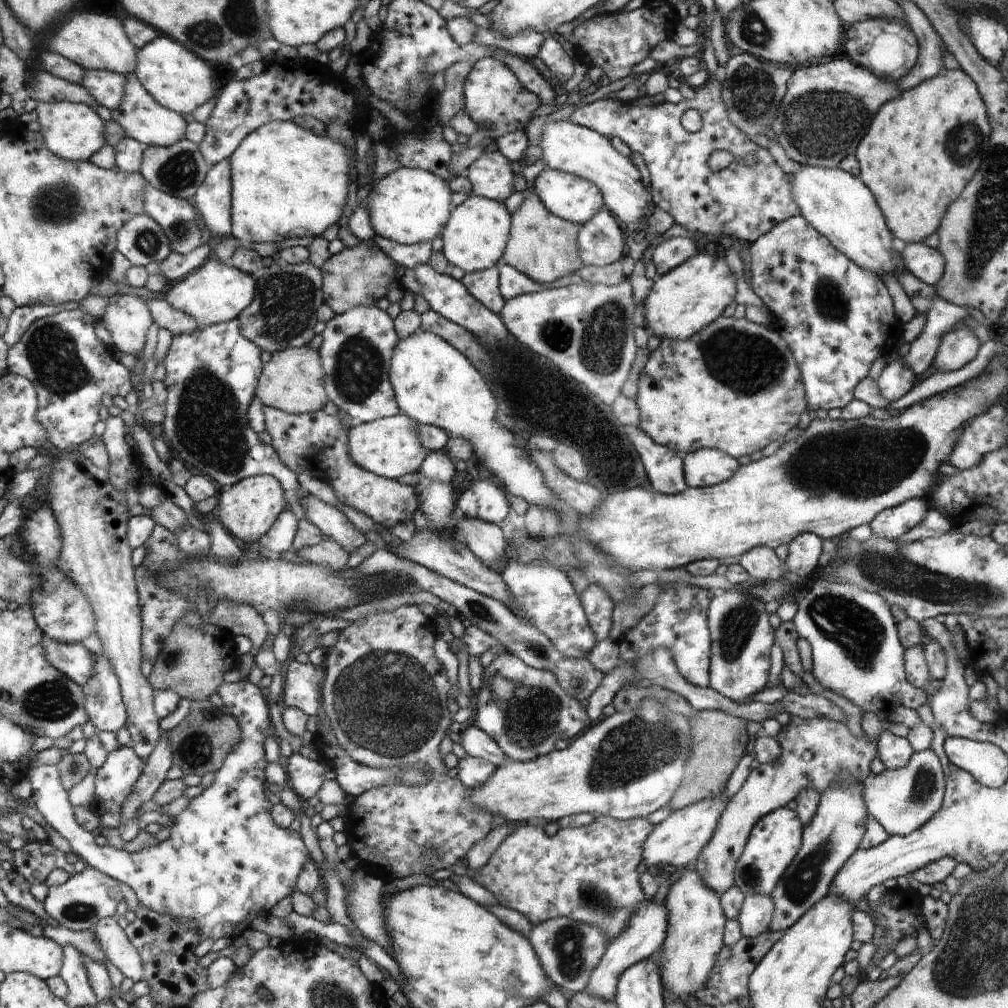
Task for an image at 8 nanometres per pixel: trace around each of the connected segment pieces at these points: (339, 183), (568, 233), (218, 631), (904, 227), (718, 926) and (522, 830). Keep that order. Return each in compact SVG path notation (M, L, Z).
M270 121L244 139L229 161L232 236L242 244L317 237L342 216L352 150L328 135L319 135L294 121Z
M533 186L527 189L528 192L530 189L533 190L531 194L523 202L516 203L516 212L512 216L512 232L502 263L513 266L538 284L549 285L586 265L579 253L578 234L581 226L551 213L542 204Z
M178 620L165 638L161 654L153 662L149 678L150 686L158 689L176 691L182 699L209 699L224 682L224 674L236 667L239 658L235 654L235 634L212 623L190 626Z
M945 69L932 80L921 82L886 104L870 125L870 136L855 151L861 166L860 180L877 198L890 230L905 243L922 243L938 232L947 209L972 180L988 148L991 126L977 83L962 69Z
M683 870L682 877L675 882L665 897L665 905L669 908L669 921L667 937L659 954L659 964L661 965L661 979L665 982L665 990L680 1002L686 1004L690 996L696 998L696 994L705 986L709 976L718 960L718 954L722 951L723 930L727 918L720 902L720 896L713 889L705 886L704 881L695 871Z
M604 815L596 817L596 820L587 827L558 829L554 836L547 836L542 827L536 827L532 825L518 824L514 827L496 849L496 852L492 854L490 860L486 863L484 868L481 868L474 880L485 886L493 895L498 904L505 906L509 909L517 910L522 916L525 916L529 923L535 927L537 924L544 923L548 919L556 919L558 917L566 917L570 920L574 919L590 926L601 928L609 942L616 937L619 937L622 932L625 931L625 926L629 923L629 918L633 914L633 910L639 907L639 904L644 900L644 892L640 890L640 884L638 884L638 866L640 862L643 862L642 849L644 848L645 840L652 834L655 826L649 823L649 820L645 818L637 818L630 820L616 820L612 817L605 817Z

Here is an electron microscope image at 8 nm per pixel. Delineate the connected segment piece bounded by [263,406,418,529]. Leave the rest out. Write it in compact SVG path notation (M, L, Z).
M264 406L265 431L271 436L271 444L276 449L281 461L295 473L310 472L313 479L327 482L334 490L334 494L340 503L364 512L368 518L389 529L396 524L402 524L412 518L412 514L418 508L417 500L414 500L414 487L412 485L403 485L396 480L387 479L368 472L360 468L349 455L349 437L347 430L353 426L354 422L349 422L347 427L340 423L340 416L326 414L323 410L313 412L312 415L293 415L282 412L274 407Z

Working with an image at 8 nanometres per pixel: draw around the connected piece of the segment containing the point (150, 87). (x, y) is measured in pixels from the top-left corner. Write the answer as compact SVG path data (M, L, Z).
M162 34L138 50L134 74L155 101L181 114L192 114L198 106L208 102L218 90L214 70L204 62L204 59L200 60L198 55L186 50L185 45L174 42L174 39Z

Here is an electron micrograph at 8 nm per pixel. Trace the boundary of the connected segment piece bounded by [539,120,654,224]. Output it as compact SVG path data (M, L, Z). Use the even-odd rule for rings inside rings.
M568 120L551 121L545 125L539 145L543 148L542 158L546 161L545 168L574 173L597 185L605 196L606 208L609 208L610 212L623 223L648 223L649 217L654 212L654 207L650 207L654 204L652 188L644 186L638 168L630 162L629 157L622 156L618 150L614 150L610 138Z

